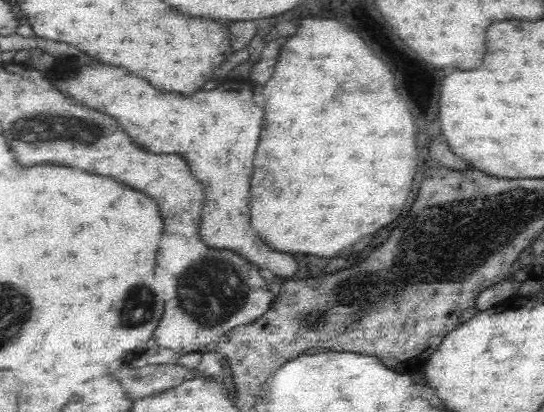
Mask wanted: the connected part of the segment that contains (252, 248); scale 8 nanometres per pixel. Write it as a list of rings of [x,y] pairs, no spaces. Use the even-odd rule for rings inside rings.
[[[106,66],[106,72],[80,68],[76,78],[58,82],[62,92],[72,92],[74,102],[110,114],[118,126],[150,154],[180,154],[192,174],[202,182],[206,204],[202,208],[200,240],[208,248],[230,250],[244,262],[260,270],[270,270],[278,278],[290,279],[298,272],[298,260],[292,254],[274,252],[258,240],[250,228],[250,176],[252,158],[262,128],[262,108],[254,104],[250,88],[224,90],[222,86],[210,92],[198,92],[190,98],[178,92],[156,90],[150,82],[132,76],[126,70]],[[240,206],[240,216],[234,216]],[[232,212],[232,214],[230,214]]]

